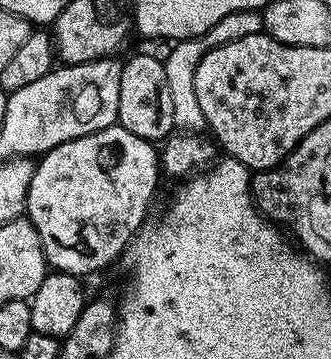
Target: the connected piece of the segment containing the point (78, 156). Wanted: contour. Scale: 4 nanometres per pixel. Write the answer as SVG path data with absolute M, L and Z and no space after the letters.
M118 124L57 144L57 148L42 155L29 184L25 217L40 236L48 267L61 274L80 276L105 269L119 253L122 255L130 247L139 233L139 227L148 217L147 209L151 206L159 178L161 158L156 147Z

